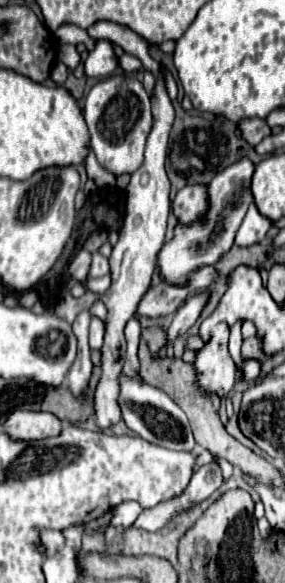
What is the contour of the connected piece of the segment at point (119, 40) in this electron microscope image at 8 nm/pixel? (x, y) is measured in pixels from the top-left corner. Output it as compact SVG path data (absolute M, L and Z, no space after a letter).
M96 22L94 26L88 28L88 34L92 38L98 38L98 40L110 40L114 44L118 44L124 52L136 56L142 60L142 66L150 72L158 72L160 70L160 64L156 60L150 58L148 50L146 50L146 40L136 34L134 30L130 30L128 26L122 26L122 24L116 24L116 22Z

